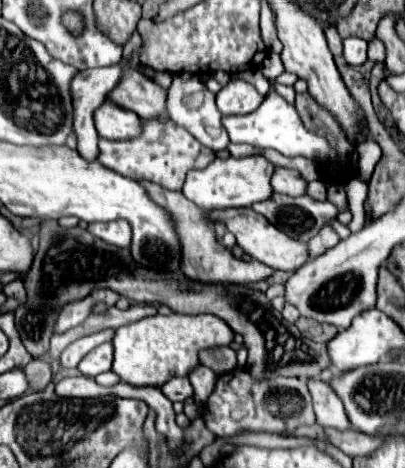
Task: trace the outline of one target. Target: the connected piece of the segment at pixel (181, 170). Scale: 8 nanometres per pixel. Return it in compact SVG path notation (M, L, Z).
M170 116L164 118L164 122L160 122L158 118L140 118L140 120L142 124L148 124L148 128L142 130L140 138L134 140L100 138L100 156L98 156L100 164L134 180L150 180L164 188L180 190L188 170L208 166L208 162L216 158L214 150L202 146L188 130L172 122Z

